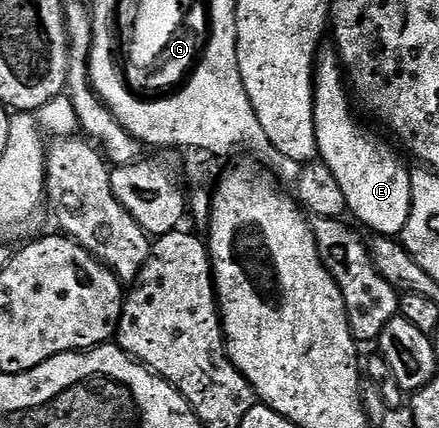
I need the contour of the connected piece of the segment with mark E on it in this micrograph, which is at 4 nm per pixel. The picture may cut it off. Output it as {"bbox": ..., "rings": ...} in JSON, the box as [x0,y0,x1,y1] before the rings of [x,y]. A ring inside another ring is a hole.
{"bbox":[313,48,413,238],"rings":[[[322,48],[316,54],[313,70],[313,122],[317,156],[327,167],[331,167],[331,175],[339,179],[339,187],[343,187],[343,195],[347,199],[348,212],[354,213],[370,229],[370,234],[400,238],[411,215],[413,196],[410,170],[405,170],[404,163],[397,158],[396,148],[393,150],[387,142],[368,133],[353,118],[341,62],[336,48],[328,48]]]}

